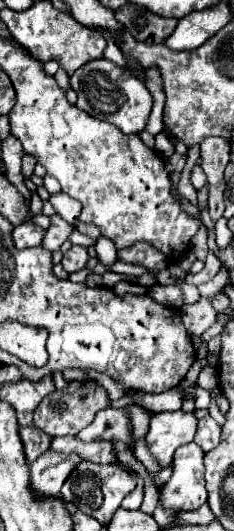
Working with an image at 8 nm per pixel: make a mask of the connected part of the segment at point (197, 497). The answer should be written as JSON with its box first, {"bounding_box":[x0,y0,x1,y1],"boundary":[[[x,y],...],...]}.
{"bounding_box":[160,444,206,510],"boundary":[[[184,444],[174,452],[172,460],[172,476],[160,490],[162,508],[172,510],[196,510],[206,498],[206,482],[204,482],[204,452],[198,444]]]}

